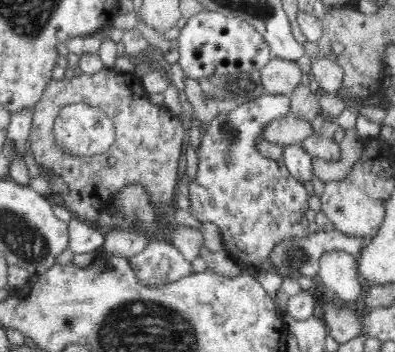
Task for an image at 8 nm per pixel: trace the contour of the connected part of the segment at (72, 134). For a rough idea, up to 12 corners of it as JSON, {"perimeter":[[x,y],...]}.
{"perimeter":[[70,103],[53,123],[59,148],[73,156],[105,153],[113,121],[97,105]]}

